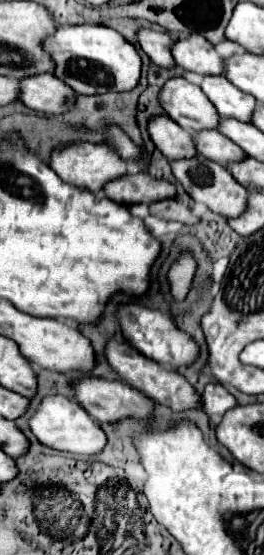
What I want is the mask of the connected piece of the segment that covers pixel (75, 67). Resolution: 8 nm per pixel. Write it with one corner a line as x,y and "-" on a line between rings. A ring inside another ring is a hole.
57,25
55,33
43,39
43,51
53,59
53,75
69,85
75,93
99,95
109,91
129,91
137,85
141,57
135,47
115,29
105,25

